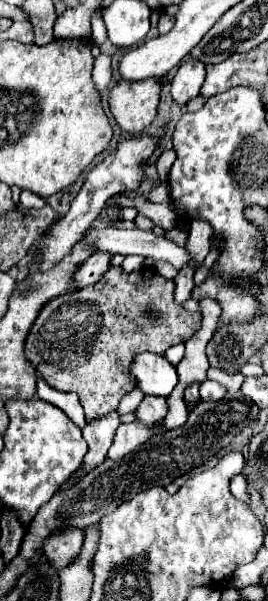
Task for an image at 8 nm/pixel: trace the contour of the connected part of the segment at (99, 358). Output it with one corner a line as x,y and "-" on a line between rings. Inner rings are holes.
110,266
108,274
94,286
68,292
44,304
28,332
24,354
50,388
76,394
84,408
86,422
94,422
114,412
120,398
130,392
130,378
122,370
116,370
116,360
130,362
140,352
164,354
170,346
186,342
200,328
200,322
202,318
198,312
186,312
174,302
174,280
166,280
152,270
136,278
136,274
126,274
120,266
-
148,308
154,310
152,316
146,312

